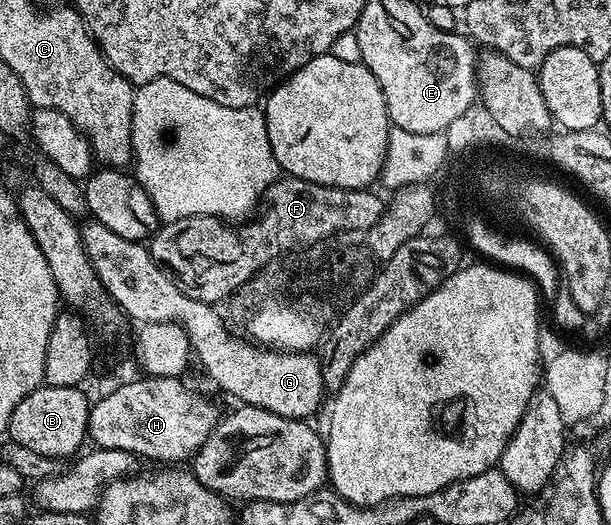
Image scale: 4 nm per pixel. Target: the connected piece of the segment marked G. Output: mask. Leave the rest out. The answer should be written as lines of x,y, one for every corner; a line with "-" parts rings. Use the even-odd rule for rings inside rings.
96,221
80,224
83,249
99,277
105,292
122,312
125,311
134,319
134,324
142,323
177,323
185,330
191,344
192,354
201,362
201,367
226,391
234,395
238,404
246,407
267,409
271,413
279,413
279,417
308,420
321,407
321,398
327,395
323,385
321,361
316,354
304,351
275,351
260,346
248,338
236,339
229,335
229,329
221,320
218,308
212,303
193,300
172,279
169,272
153,260
150,248
144,242
127,237
119,237
119,233
111,233
107,225

